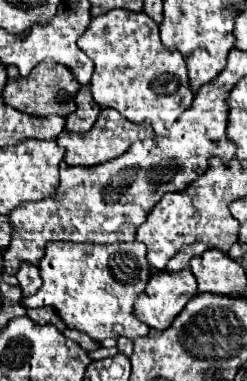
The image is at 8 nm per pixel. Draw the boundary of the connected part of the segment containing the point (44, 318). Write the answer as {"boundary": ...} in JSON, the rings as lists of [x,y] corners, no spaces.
{"boundary":[[[38,308],[38,310],[28,310],[28,316],[38,322],[38,324],[54,324],[60,332],[62,328],[66,328],[66,324],[56,316],[54,308]]]}

